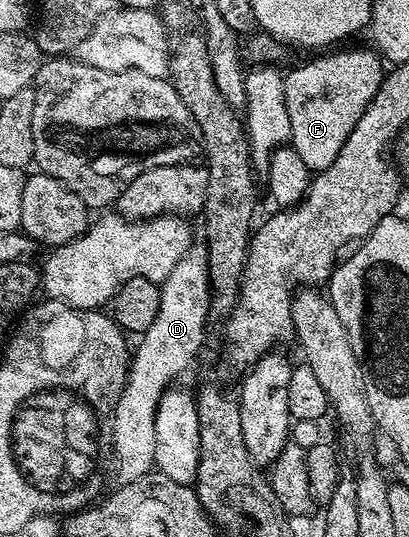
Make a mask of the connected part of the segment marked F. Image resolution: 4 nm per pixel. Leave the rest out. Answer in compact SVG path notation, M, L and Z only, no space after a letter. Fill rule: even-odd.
M347 48L344 52L327 50L316 55L319 56L316 60L299 64L284 75L285 106L291 123L289 144L301 154L301 162L305 162L312 173L323 172L333 158L337 158L357 118L361 118L365 106L369 106L373 94L377 94L381 86L384 61L378 51L368 48Z

